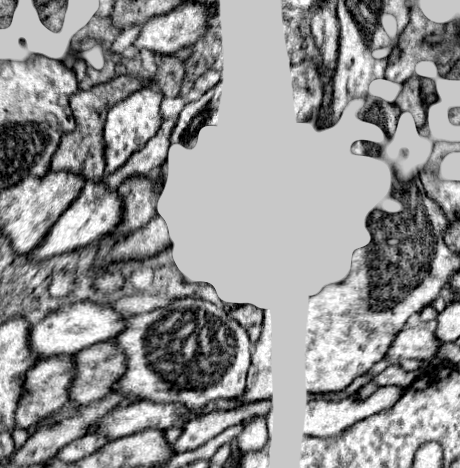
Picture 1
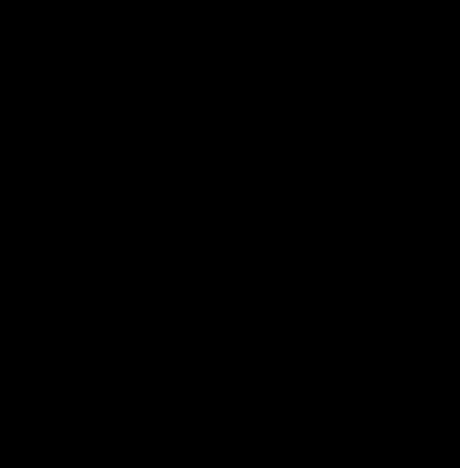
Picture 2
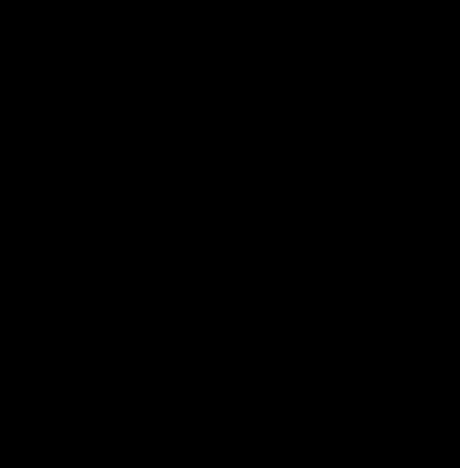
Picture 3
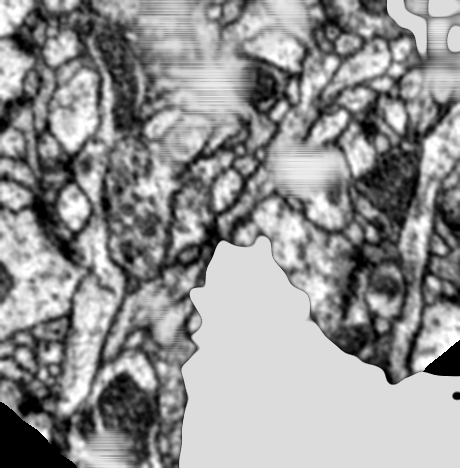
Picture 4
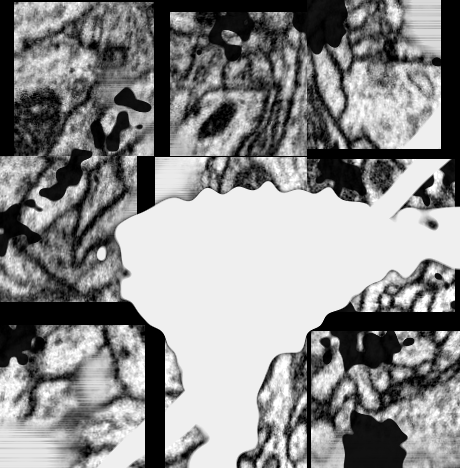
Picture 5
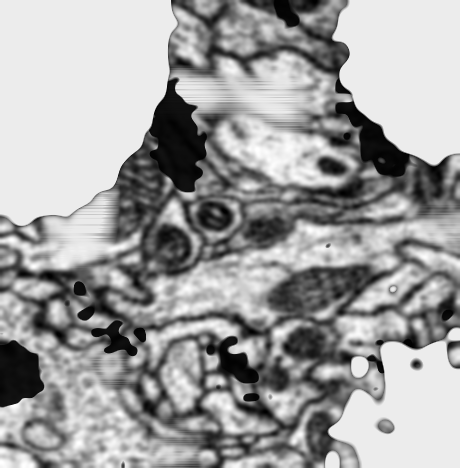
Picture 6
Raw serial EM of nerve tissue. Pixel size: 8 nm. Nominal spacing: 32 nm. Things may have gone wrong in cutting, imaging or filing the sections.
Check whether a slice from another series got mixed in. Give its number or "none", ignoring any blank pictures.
4

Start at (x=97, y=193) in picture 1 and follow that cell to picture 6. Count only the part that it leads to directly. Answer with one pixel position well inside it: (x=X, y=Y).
(x=189, y=36)

